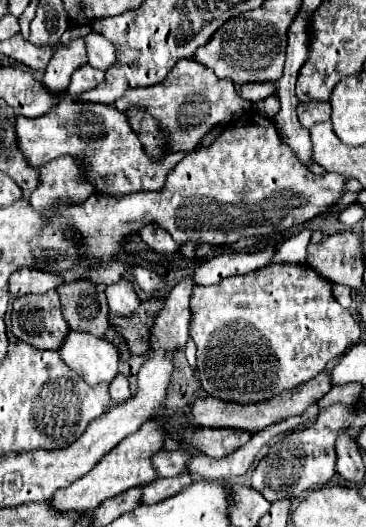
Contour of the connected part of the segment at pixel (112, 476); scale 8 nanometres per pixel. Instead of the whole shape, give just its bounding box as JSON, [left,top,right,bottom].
[51,419,167,511]

